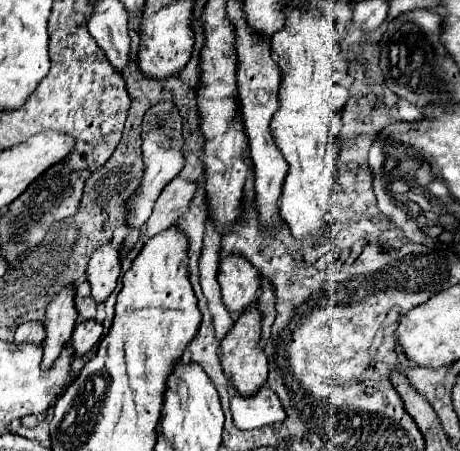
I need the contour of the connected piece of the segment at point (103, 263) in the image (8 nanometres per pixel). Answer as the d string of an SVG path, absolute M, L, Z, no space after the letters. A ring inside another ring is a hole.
M111 242L97 248L87 266L87 276L91 282L91 296L97 302L105 302L113 288L117 286L117 278L121 274L121 258L119 248L113 248Z

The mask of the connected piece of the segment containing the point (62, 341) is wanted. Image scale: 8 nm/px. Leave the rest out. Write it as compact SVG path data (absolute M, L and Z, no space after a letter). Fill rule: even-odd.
M65 286L61 292L55 294L55 298L47 304L47 316L43 320L47 328L47 338L43 342L43 368L51 368L51 364L57 360L63 346L69 342L71 332L77 324L77 308L75 308L75 288Z

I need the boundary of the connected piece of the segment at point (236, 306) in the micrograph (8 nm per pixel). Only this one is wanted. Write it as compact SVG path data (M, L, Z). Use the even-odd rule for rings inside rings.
M229 254L221 258L217 282L221 286L223 304L231 312L233 318L239 318L239 312L245 304L253 304L259 292L259 272L251 262L241 254Z

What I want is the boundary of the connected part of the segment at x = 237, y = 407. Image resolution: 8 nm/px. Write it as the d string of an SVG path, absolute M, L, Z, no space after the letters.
M261 386L253 396L239 396L239 392L233 392L231 414L239 430L255 430L285 420L279 396L267 386Z

